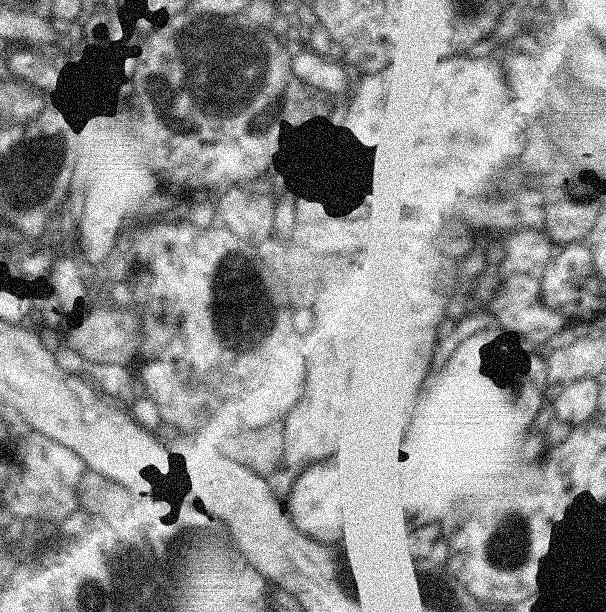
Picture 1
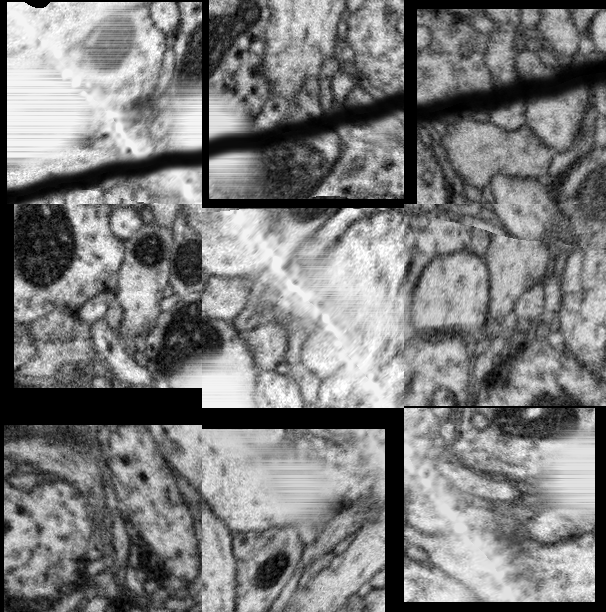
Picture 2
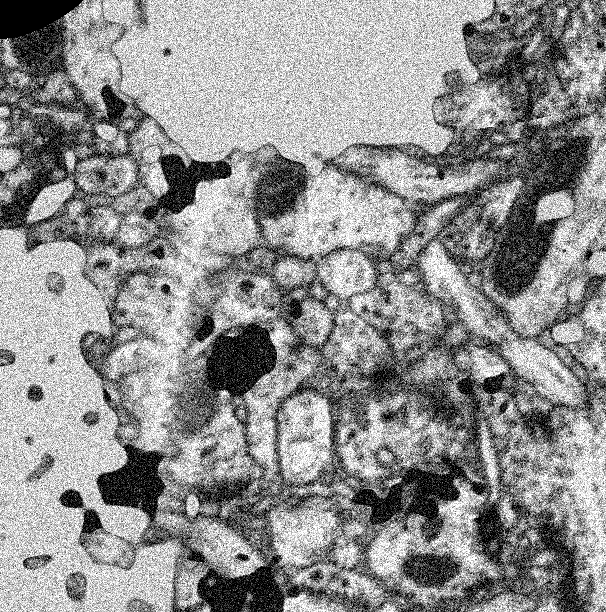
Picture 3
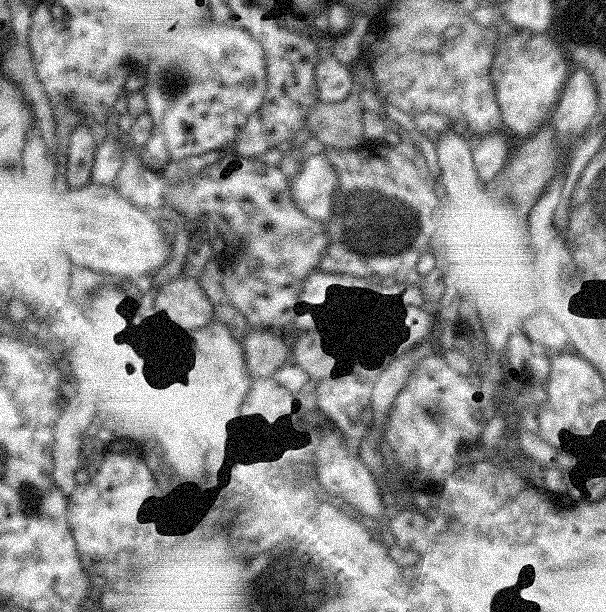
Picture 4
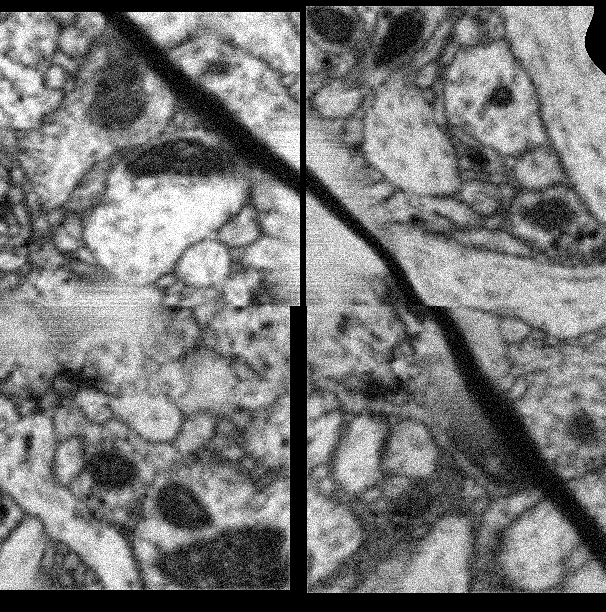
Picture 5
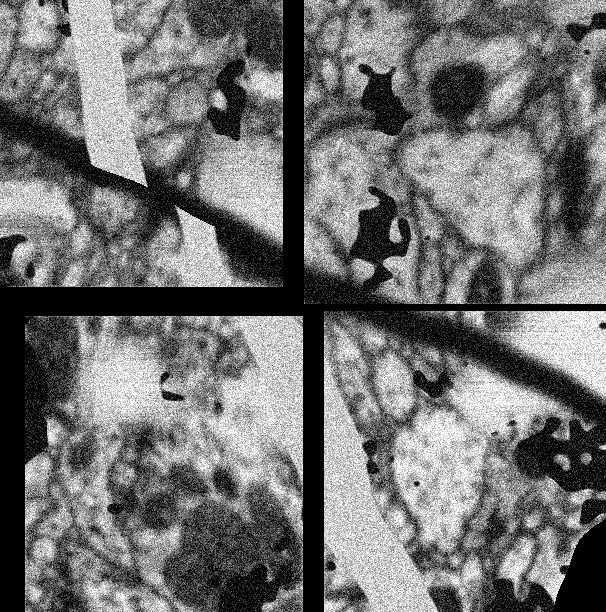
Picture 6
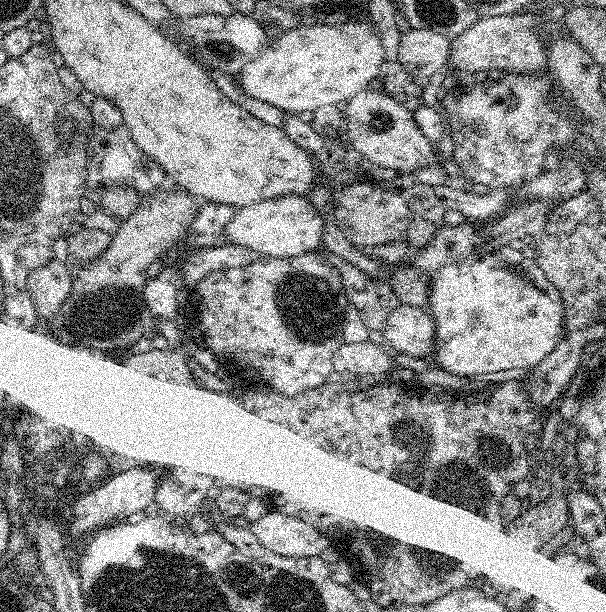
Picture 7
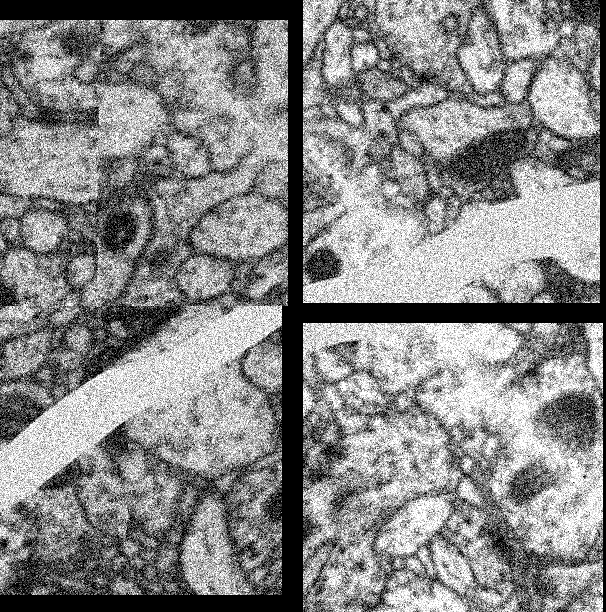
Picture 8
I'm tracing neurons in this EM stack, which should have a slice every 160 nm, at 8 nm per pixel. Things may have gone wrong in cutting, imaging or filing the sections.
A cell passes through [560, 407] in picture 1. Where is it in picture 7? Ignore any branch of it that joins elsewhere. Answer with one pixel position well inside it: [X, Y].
[422, 55]

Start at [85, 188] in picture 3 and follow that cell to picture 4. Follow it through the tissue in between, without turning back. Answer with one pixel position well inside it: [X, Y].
[241, 196]

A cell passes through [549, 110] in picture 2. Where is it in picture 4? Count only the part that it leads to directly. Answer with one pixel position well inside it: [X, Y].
[532, 72]

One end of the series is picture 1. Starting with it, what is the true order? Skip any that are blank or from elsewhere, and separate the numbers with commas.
1, 6, 7, 5, 8, 2, 3, 4

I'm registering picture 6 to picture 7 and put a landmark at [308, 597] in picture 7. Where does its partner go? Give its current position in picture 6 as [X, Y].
[94, 463]

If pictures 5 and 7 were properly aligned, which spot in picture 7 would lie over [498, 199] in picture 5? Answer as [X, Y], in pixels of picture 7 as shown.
[241, 30]

